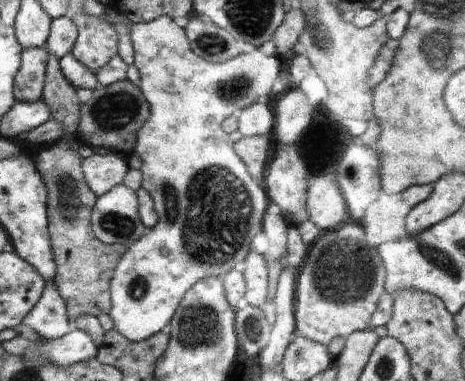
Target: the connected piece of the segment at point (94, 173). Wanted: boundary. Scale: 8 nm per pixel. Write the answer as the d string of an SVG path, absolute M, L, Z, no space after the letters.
M111 153L109 155L91 155L82 165L86 181L98 196L103 196L111 188L122 184L129 169L127 158Z

